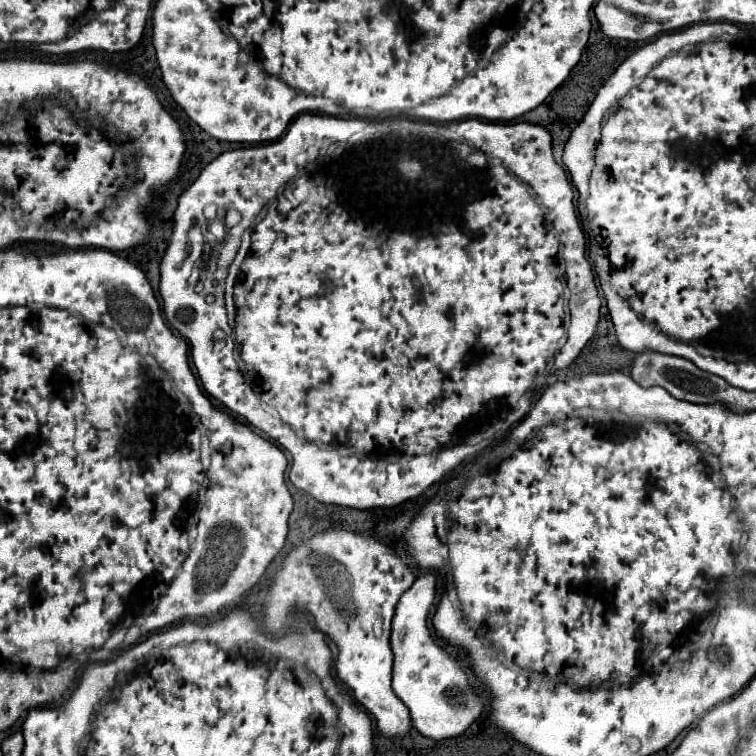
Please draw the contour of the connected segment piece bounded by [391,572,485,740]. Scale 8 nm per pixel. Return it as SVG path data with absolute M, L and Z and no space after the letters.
M433 574L419 576L413 586L401 596L393 618L391 648L393 648L393 692L407 706L413 726L433 740L451 738L463 734L485 708L485 698L477 694L469 676L461 664L439 648L429 636L427 616L435 600L435 578Z

